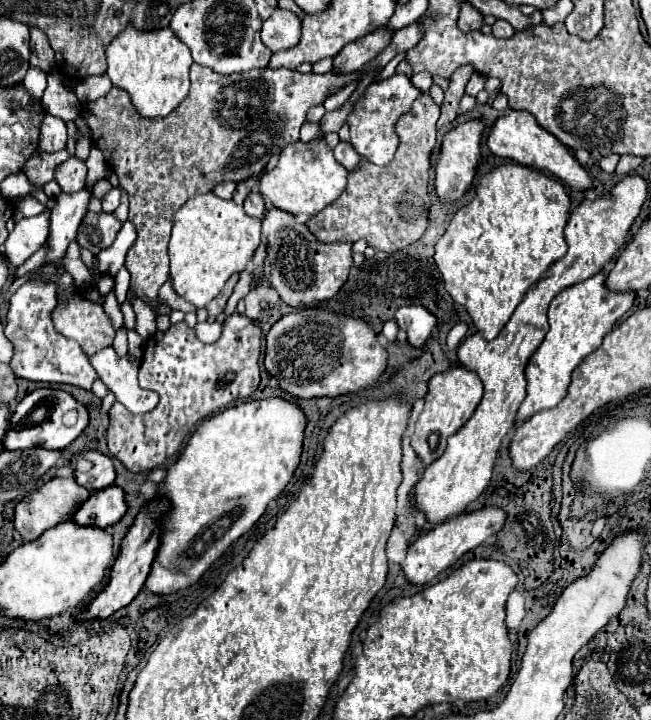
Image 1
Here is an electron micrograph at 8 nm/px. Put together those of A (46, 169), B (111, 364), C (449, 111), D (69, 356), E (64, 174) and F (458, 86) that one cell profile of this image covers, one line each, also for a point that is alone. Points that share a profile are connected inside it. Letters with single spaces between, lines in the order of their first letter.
A
B
C F
D
E

